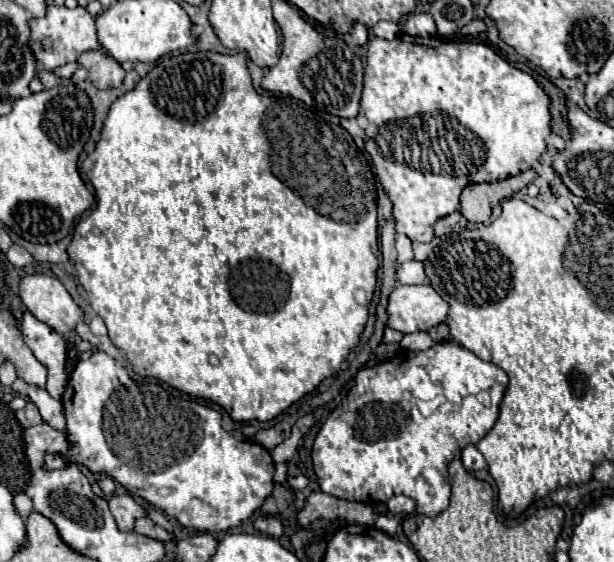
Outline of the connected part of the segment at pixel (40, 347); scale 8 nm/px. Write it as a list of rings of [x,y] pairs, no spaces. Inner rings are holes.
[[[26,313],[22,319],[22,335],[34,357],[48,369],[46,391],[50,397],[60,399],[66,387],[66,341],[52,327]]]

